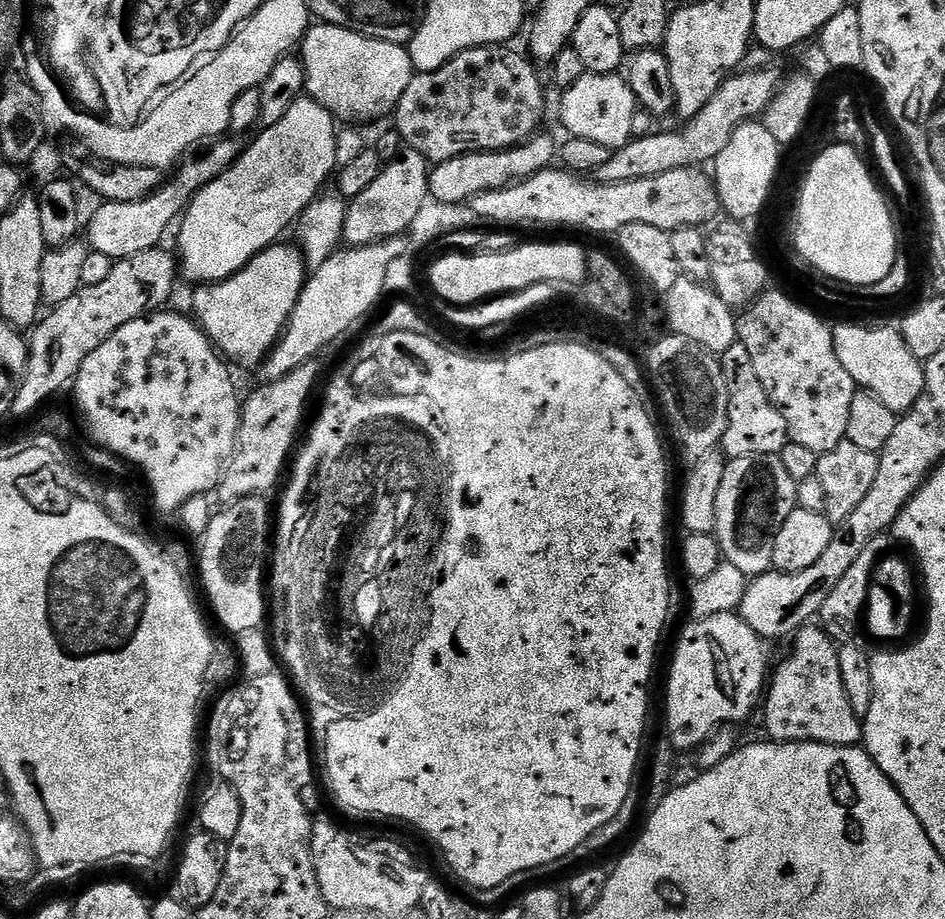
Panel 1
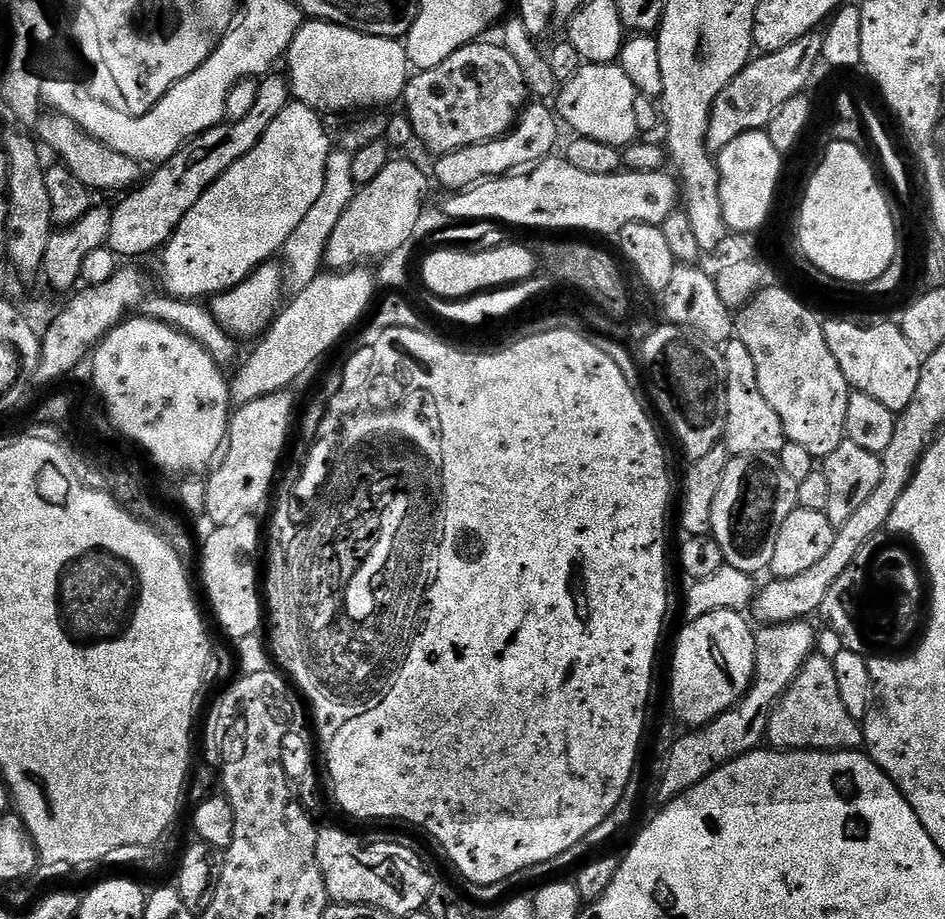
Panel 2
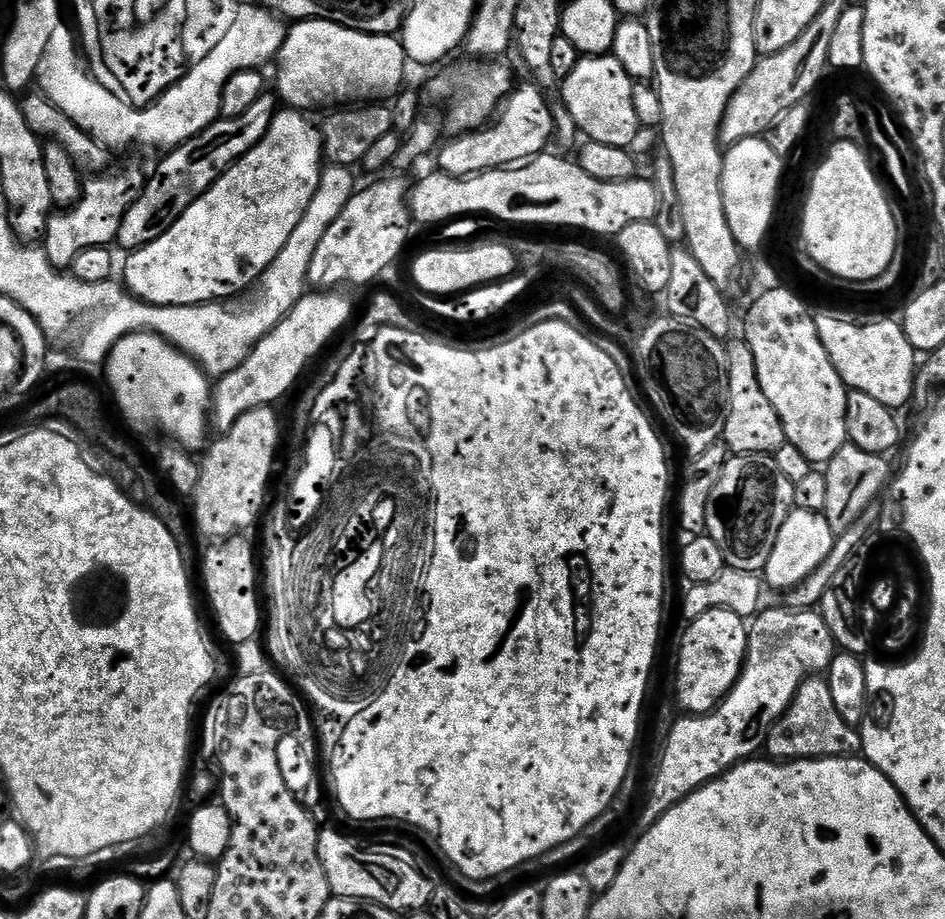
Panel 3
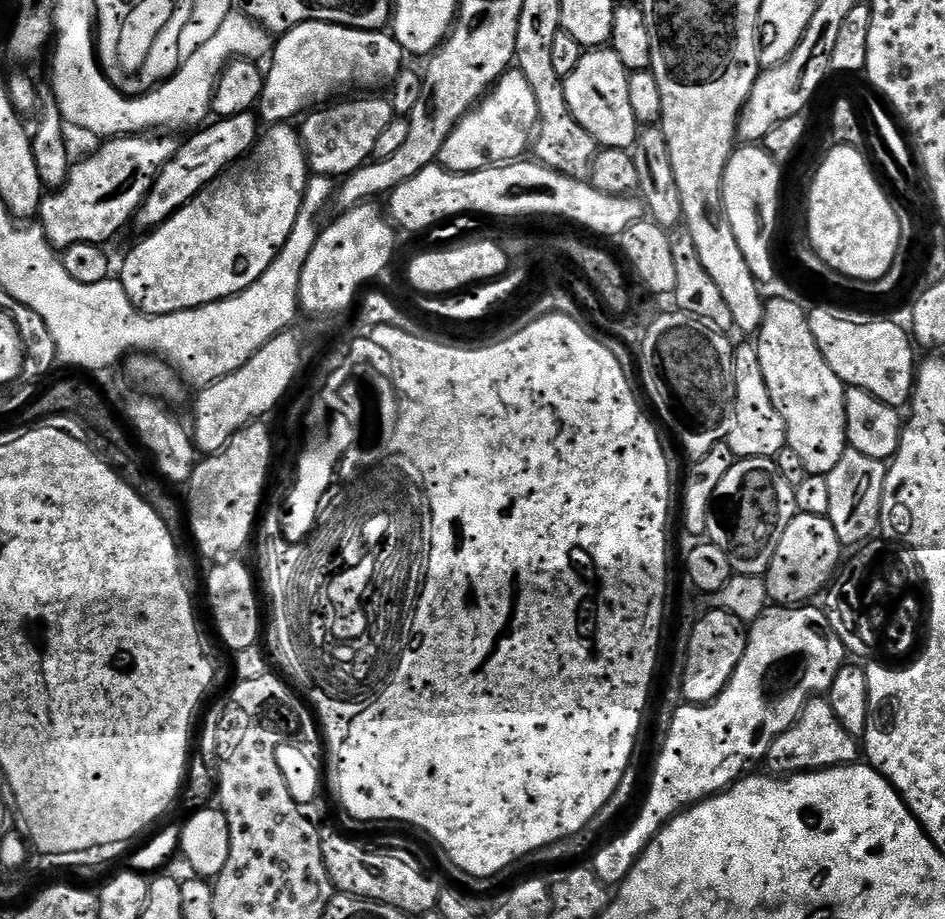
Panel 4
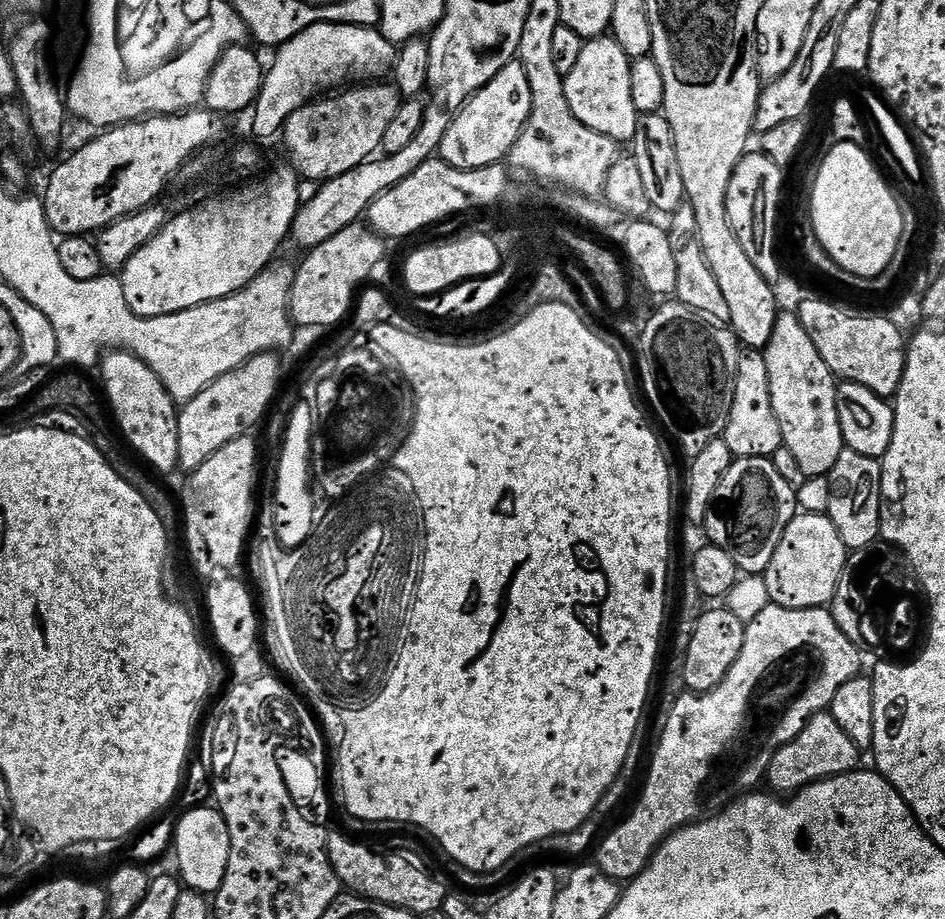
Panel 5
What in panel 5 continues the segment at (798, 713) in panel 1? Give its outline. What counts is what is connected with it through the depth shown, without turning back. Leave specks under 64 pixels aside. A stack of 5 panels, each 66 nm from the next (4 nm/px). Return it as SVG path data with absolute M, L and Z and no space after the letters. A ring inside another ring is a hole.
M825 710L812 716L808 725L790 743L783 744L774 754L768 767L766 784L776 794L795 794L809 784L828 780L831 776L841 776L847 772L857 771L861 767L862 749L854 746L850 738L842 731L842 726L834 722L831 711Z

